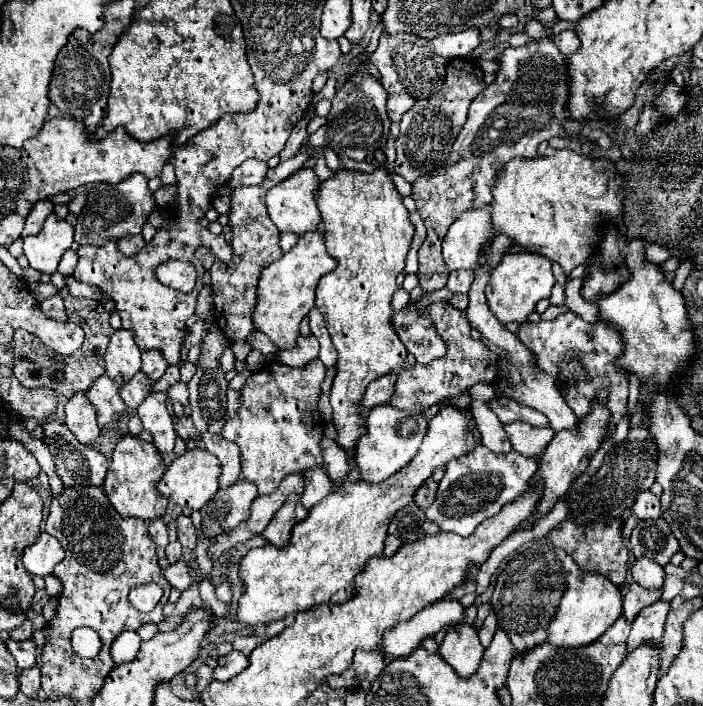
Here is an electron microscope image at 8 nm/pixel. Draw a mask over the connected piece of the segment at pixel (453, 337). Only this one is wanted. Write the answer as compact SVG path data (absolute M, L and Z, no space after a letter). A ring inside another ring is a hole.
M435 301L431 305L427 305L425 309L421 309L421 313L427 313L433 323L437 333L443 337L445 345L447 345L447 353L443 357L439 357L437 361L431 361L429 365L411 365L407 369L403 369L397 377L395 383L395 393L389 401L389 405L397 407L397 409L405 409L405 411L415 411L415 413L423 413L425 409L439 405L441 401L453 399L465 391L469 391L473 385L477 383L489 383L495 385L497 375L495 369L499 369L499 355L495 355L491 349L487 349L487 345L483 345L483 341L475 341L471 337L471 325L465 317L465 311L455 309L449 301Z

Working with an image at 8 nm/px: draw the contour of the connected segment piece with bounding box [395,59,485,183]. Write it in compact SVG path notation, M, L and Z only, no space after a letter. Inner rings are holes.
M453 59L447 63L447 73L439 93L431 97L417 99L415 105L401 119L401 135L395 141L395 173L413 183L417 177L435 171L451 155L453 143L467 121L467 111L471 101L485 89L483 71L475 61Z

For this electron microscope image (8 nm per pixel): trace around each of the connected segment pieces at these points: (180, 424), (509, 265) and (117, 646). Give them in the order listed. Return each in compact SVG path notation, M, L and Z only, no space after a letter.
M173 417L173 423L175 423L175 431L177 431L179 437L183 437L183 439L201 437L201 433L195 429L195 425L191 423L189 417Z
M513 253L505 255L499 265L493 269L489 285L487 285L487 305L491 313L503 323L523 323L535 311L535 305L541 299L549 299L551 289L555 285L555 277L551 271L551 261L531 253Z
M127 631L127 633L121 633L117 637L117 641L111 645L111 657L117 665L121 663L127 663L135 657L135 647L137 647L137 641L133 641L133 633Z

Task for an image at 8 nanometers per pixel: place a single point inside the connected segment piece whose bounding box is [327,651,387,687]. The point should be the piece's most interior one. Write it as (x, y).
(367, 666)

